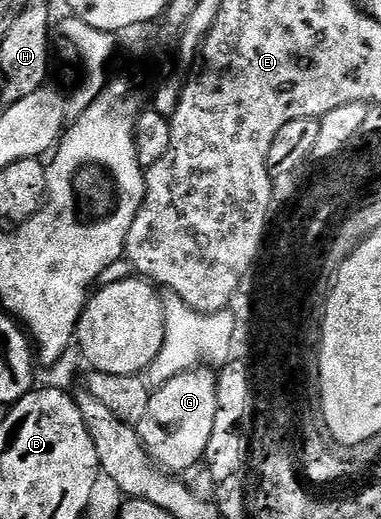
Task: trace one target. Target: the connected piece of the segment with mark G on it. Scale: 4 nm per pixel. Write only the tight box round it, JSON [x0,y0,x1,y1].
[137,368,218,475]

